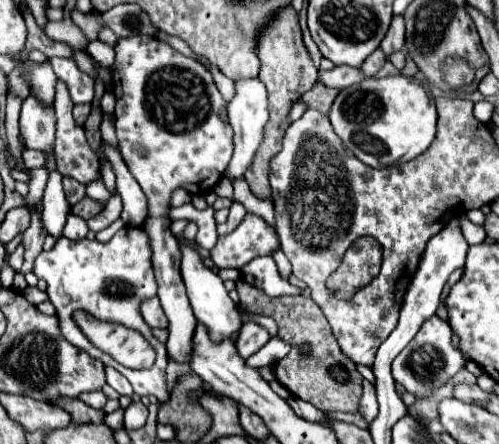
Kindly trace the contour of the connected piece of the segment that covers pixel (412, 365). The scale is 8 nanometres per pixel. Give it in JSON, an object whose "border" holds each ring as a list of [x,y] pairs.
{"border":[[[431,316],[423,322],[413,342],[409,342],[409,346],[405,346],[405,350],[393,360],[393,378],[413,396],[429,396],[433,388],[445,384],[461,366],[465,366],[465,360],[461,352],[451,346],[449,324],[439,316]]]}

